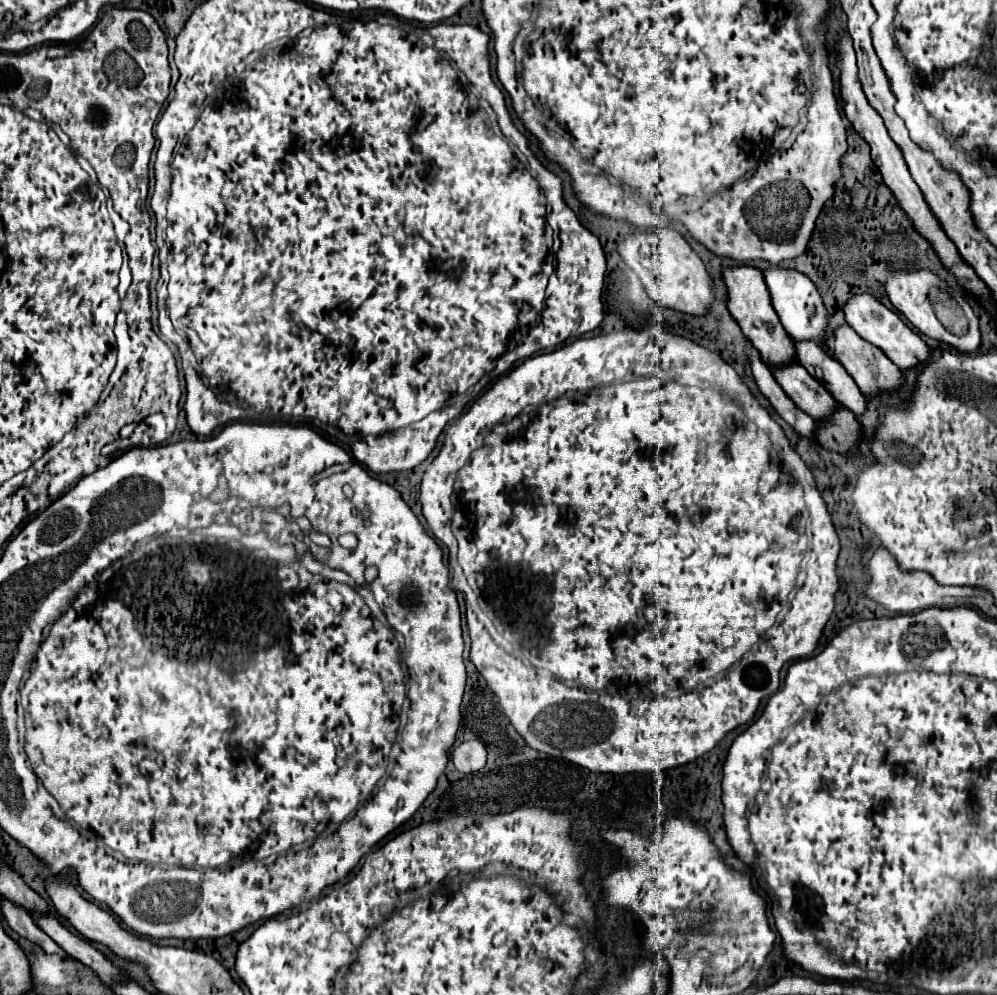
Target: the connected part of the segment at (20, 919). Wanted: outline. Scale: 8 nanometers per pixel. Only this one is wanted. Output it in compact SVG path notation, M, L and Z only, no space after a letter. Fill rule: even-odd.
M1 899L1 905L3 905L3 915L5 915L9 927L11 927L19 937L23 937L23 939L39 945L45 953L57 953L57 955L61 955L61 957L67 957L67 955L37 927L37 923L33 921L33 917L31 917L29 913L25 913L21 907L13 905L13 903L7 901L7 899Z

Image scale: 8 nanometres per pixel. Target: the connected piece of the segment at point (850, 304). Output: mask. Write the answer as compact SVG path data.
M855 295L845 305L845 319L857 331L859 337L879 347L899 369L915 369L931 359L931 347L911 331L891 309L883 307L873 295Z

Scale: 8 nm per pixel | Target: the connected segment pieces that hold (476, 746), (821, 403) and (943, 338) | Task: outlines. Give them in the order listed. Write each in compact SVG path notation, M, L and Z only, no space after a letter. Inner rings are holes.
M463 741L453 749L453 763L461 773L481 771L487 763L487 749L481 741Z
M799 363L787 365L781 369L773 369L773 377L783 387L783 391L791 397L795 405L799 405L813 419L827 417L833 405L839 405L833 395L807 373L807 369Z
M931 271L895 273L895 275L889 277L889 281L887 281L887 285L885 285L887 295L889 295L891 303L895 305L895 309L901 311L901 313L903 313L923 335L927 335L927 337L931 337L931 339L937 339L937 341L941 341L941 343L947 343L947 345L951 345L951 347L955 347L957 351L963 351L963 353L973 353L973 351L977 351L979 345L981 345L981 333L979 333L977 317L973 315L973 309L971 309L971 307L967 305L967 301L961 297L961 303L959 303L959 305L963 307L963 311L965 311L965 315L967 315L967 319L969 319L969 333L963 335L963 337L951 335L951 333L939 323L939 319L935 317L933 303L931 303L931 299L929 299L929 289L935 289L935 287L947 289L947 285L945 285L935 273L931 273Z

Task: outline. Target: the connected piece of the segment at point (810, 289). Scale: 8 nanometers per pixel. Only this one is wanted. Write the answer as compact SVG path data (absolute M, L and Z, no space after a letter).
M769 269L765 271L765 283L771 293L773 307L781 319L781 325L795 341L815 341L819 345L825 343L825 329L827 329L827 309L821 301L819 291L815 289L813 281L797 271L783 271L783 269Z

